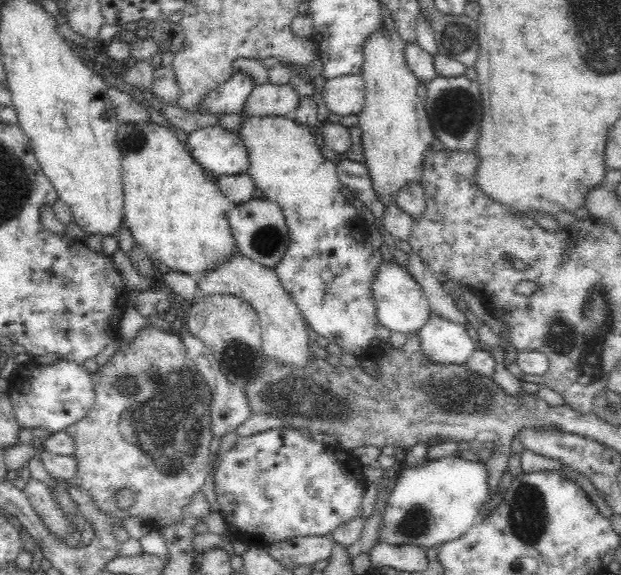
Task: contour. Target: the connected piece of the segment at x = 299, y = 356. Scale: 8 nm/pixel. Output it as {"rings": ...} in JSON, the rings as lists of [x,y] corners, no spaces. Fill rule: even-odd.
{"rings":[[[235,253],[217,269],[200,274],[197,291],[202,296],[229,294],[249,303],[259,317],[262,351],[266,360],[273,359],[293,369],[304,369],[315,360],[315,356],[309,350],[312,342],[309,340],[305,319],[301,316],[297,303],[283,289],[272,268],[253,262],[241,253]]]}

